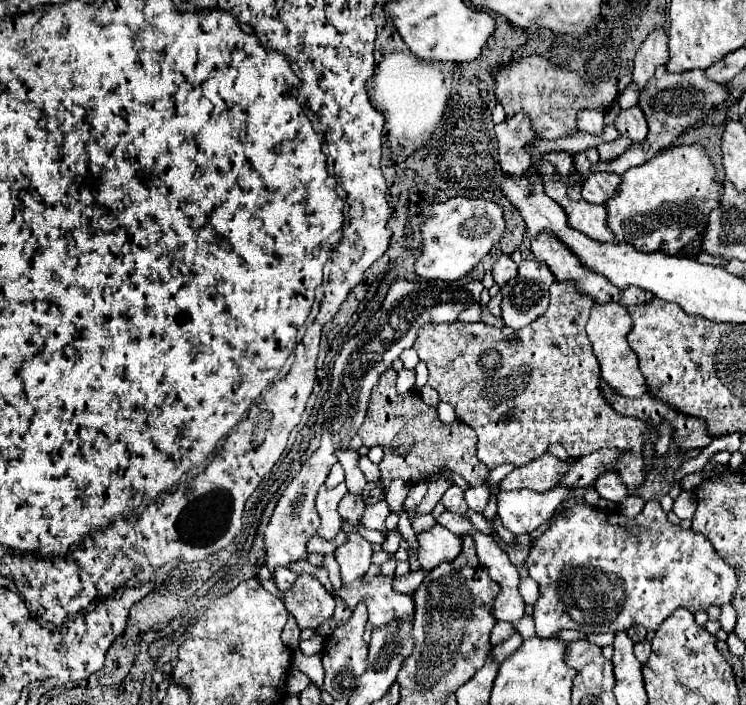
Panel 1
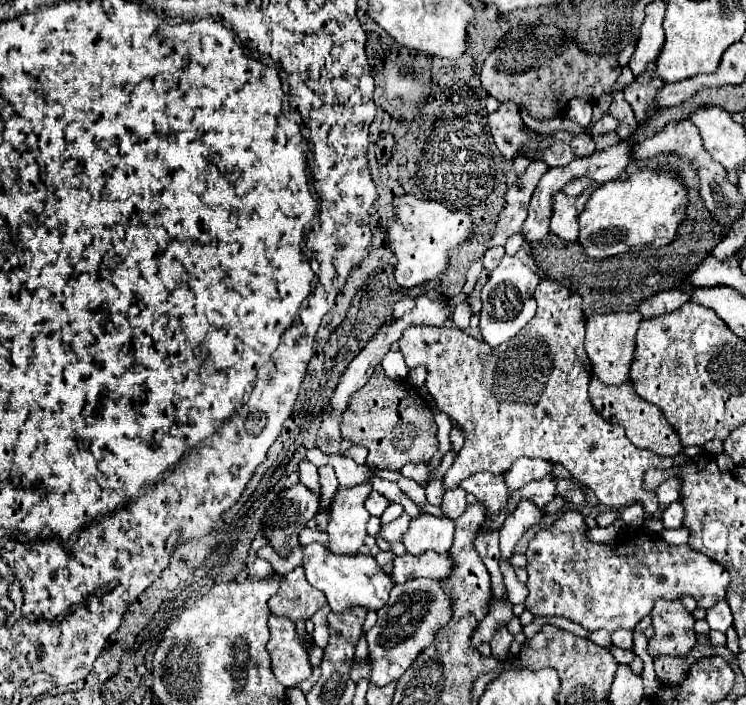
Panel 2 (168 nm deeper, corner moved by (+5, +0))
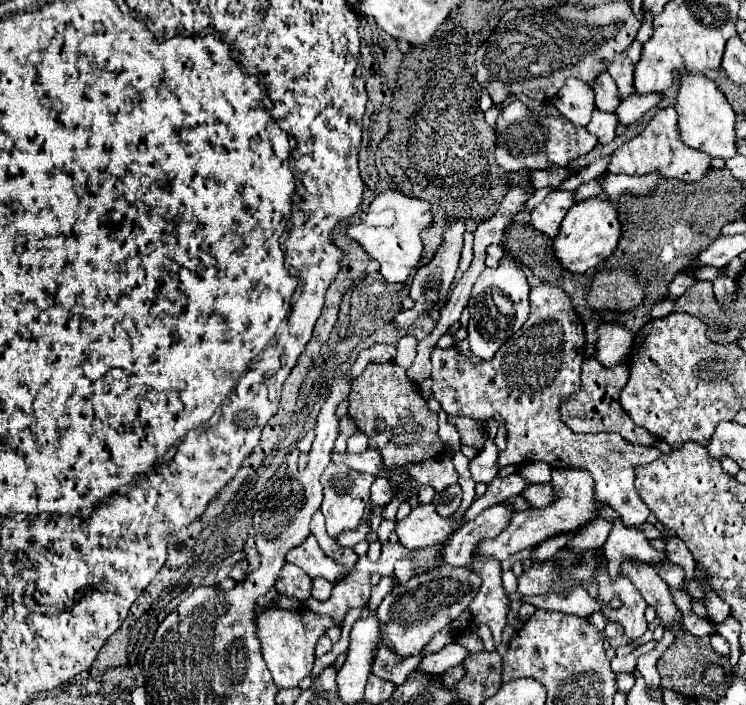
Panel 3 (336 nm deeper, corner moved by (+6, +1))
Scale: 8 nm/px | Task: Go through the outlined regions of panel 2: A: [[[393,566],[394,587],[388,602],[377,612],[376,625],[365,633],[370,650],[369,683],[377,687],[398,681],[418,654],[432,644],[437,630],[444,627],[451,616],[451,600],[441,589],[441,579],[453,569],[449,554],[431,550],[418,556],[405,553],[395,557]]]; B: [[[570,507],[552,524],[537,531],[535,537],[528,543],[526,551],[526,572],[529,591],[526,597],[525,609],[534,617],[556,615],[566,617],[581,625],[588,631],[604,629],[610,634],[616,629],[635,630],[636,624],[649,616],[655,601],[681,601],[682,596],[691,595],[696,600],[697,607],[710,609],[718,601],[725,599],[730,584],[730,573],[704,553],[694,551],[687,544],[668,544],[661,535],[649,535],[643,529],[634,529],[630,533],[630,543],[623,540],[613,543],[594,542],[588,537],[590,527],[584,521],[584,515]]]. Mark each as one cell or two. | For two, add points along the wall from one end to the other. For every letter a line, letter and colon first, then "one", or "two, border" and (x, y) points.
A: two, border (440, 580), (417, 577), (394, 584)
B: one

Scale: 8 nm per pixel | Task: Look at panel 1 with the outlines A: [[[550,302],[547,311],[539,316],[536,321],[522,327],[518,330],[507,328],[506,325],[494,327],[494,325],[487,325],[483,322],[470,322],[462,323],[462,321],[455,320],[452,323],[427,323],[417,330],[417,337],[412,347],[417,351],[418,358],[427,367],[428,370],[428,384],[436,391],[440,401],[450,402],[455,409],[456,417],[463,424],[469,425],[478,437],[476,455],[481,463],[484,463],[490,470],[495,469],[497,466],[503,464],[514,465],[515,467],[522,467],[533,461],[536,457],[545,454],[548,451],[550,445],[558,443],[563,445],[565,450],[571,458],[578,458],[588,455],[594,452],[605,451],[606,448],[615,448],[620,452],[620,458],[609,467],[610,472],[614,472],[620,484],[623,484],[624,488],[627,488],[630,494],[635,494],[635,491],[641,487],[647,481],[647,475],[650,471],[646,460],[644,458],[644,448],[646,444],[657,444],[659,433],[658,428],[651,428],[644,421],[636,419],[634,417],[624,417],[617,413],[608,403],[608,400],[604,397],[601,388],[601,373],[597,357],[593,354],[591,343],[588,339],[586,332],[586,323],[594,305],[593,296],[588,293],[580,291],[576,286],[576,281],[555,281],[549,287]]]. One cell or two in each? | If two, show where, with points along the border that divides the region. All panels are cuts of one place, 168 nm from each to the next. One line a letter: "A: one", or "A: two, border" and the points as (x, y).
A: one

